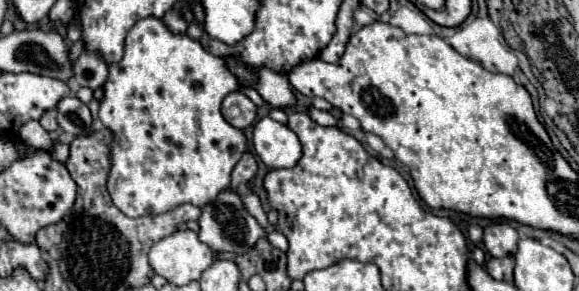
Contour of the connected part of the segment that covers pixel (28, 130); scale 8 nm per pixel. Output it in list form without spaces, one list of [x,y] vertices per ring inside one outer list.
[[[29,121],[21,127],[21,139],[25,145],[33,147],[33,149],[43,149],[49,151],[53,147],[53,139],[49,137],[49,133],[39,125],[39,121]]]

